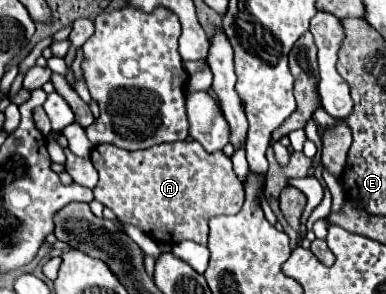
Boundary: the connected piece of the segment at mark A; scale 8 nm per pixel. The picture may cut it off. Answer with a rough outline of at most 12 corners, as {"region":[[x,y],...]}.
{"region":[[97,145],[95,199],[169,247],[243,207],[223,151]]}

